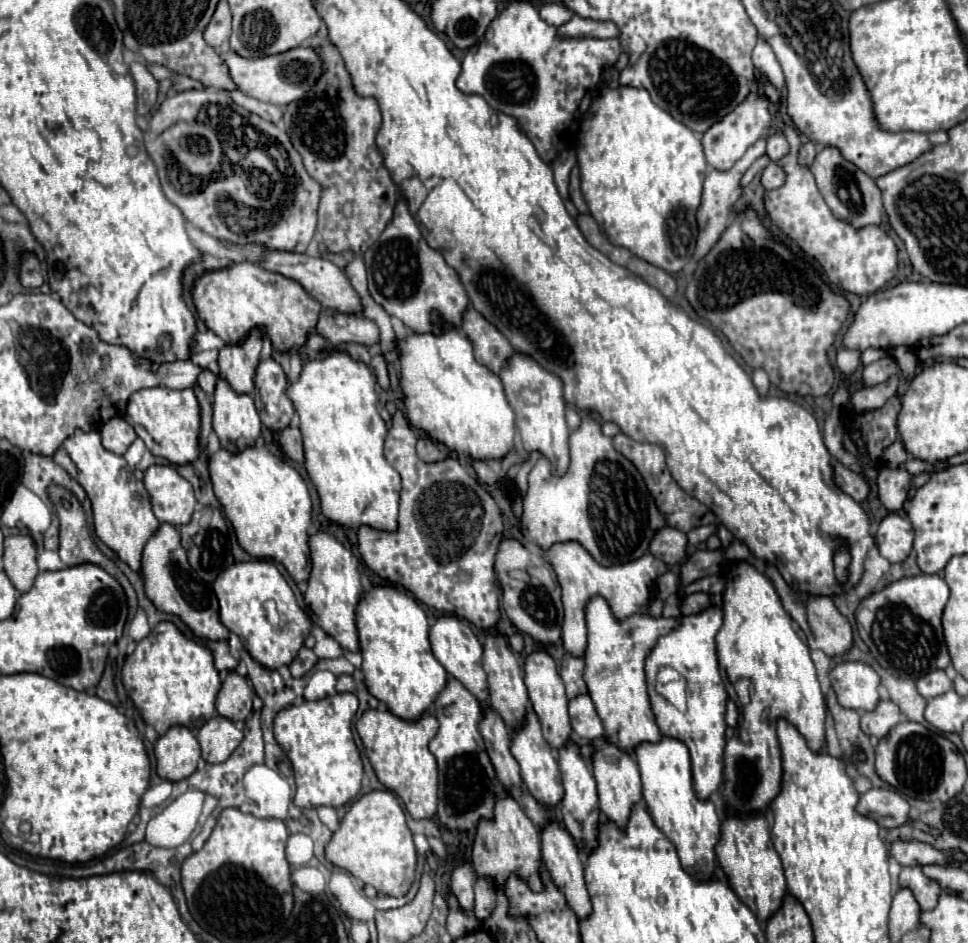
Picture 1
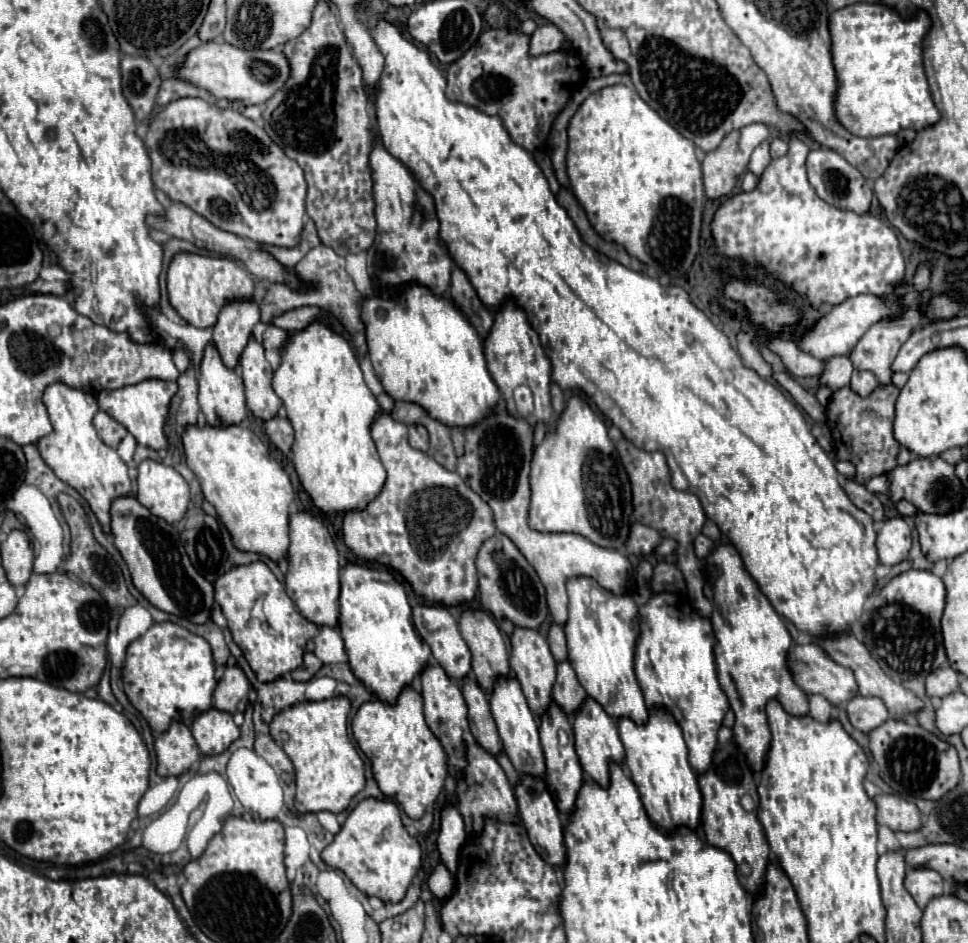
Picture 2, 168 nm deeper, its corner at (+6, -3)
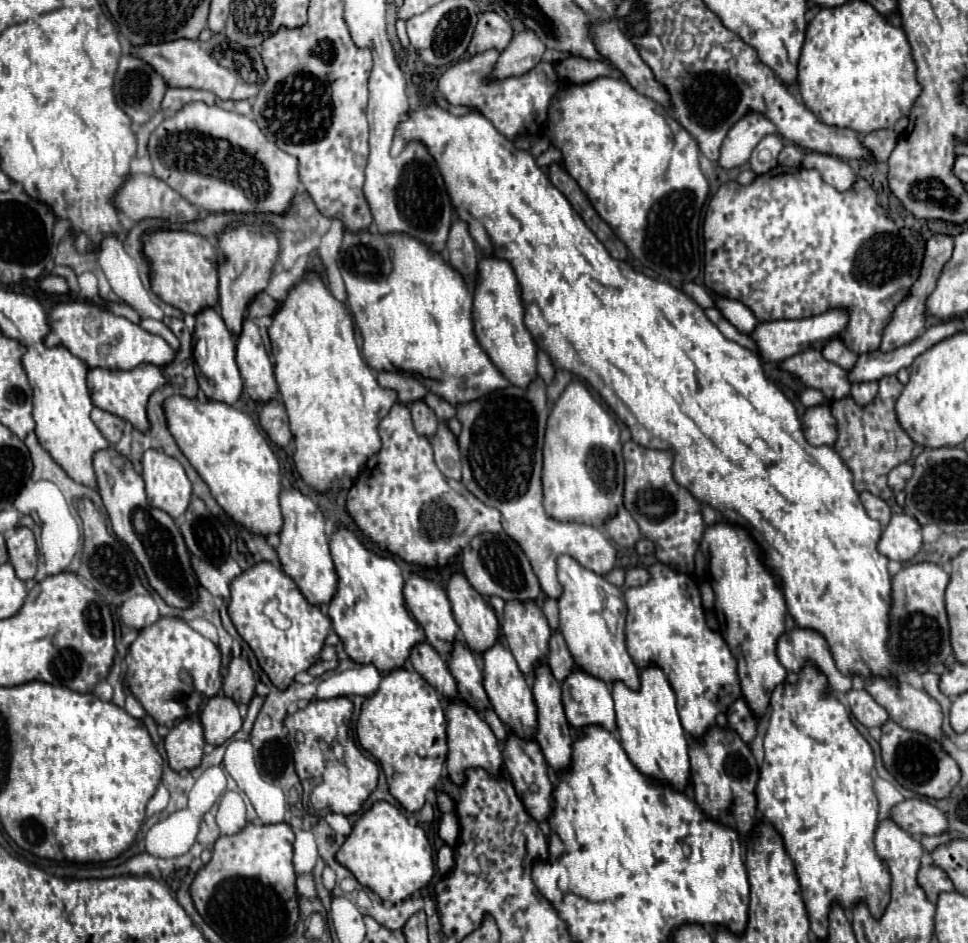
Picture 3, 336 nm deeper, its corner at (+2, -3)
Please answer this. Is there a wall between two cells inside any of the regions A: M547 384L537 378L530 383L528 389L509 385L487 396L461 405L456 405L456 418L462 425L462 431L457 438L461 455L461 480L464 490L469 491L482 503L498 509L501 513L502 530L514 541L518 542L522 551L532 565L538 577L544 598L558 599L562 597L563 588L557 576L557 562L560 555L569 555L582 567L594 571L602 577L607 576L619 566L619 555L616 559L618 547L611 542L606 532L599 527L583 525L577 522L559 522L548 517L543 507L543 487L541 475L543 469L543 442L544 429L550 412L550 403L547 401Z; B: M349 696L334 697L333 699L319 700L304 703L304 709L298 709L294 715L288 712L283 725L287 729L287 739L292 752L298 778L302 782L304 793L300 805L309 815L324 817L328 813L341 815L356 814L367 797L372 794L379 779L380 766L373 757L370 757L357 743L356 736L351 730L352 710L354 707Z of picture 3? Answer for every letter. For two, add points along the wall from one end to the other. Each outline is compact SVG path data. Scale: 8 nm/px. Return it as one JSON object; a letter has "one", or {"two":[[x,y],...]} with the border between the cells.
{"A":"one","B":"one"}

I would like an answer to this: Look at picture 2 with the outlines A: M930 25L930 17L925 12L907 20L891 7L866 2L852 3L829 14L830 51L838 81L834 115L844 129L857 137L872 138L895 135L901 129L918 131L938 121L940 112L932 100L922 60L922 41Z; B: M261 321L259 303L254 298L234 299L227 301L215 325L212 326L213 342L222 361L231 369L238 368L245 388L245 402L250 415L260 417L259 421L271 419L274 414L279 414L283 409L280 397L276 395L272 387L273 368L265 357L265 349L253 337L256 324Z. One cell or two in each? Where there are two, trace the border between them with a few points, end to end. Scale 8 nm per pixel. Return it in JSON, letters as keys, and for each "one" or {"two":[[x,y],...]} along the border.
{"A":"one","B":{"two":[[251,335],[238,357],[238,367]]}}

